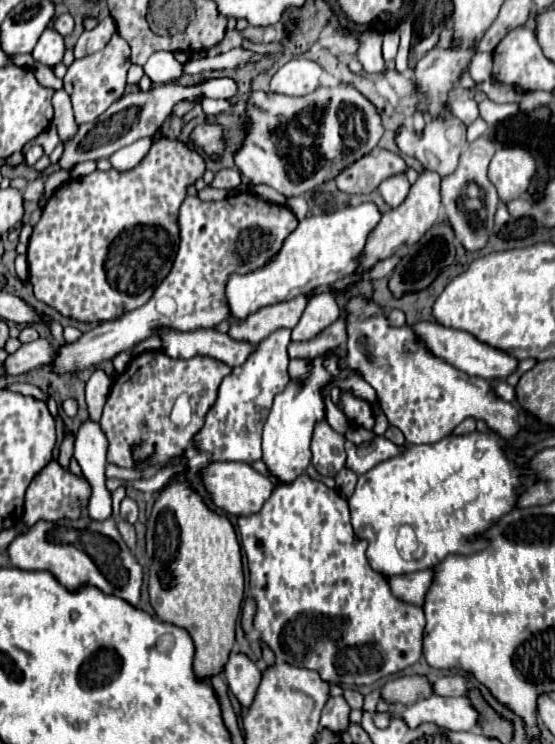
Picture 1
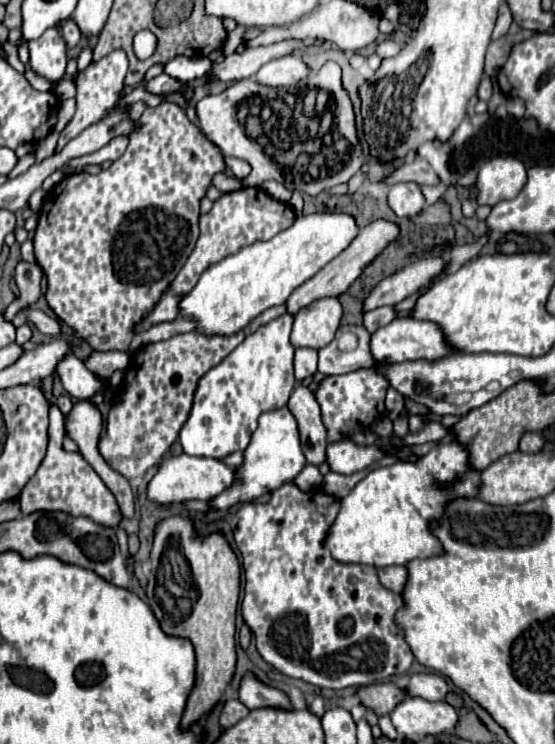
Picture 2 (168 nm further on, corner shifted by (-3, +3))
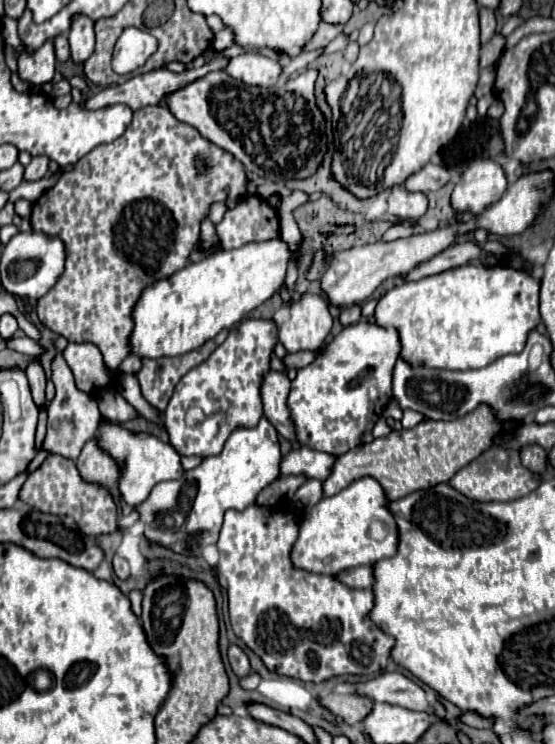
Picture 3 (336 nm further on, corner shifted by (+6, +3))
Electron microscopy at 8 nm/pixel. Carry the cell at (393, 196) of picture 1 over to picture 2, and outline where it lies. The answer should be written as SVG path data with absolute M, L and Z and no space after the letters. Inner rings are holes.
M412 181L396 183L388 191L388 205L398 217L416 217L424 207L424 195Z

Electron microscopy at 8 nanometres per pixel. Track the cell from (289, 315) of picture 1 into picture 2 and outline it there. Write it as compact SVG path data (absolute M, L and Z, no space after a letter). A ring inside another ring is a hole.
M376 219L372 221L370 225L366 225L364 229L360 229L358 237L338 255L334 257L326 267L322 267L312 279L308 279L306 283L302 283L298 289L294 289L294 293L288 297L286 301L286 311L290 315L296 315L302 307L310 305L312 301L316 299L322 299L322 297L340 297L342 293L348 291L348 287L364 273L364 269L376 261L380 257L380 253L392 243L396 241L400 235L400 225L394 223L394 221L386 221L386 219Z

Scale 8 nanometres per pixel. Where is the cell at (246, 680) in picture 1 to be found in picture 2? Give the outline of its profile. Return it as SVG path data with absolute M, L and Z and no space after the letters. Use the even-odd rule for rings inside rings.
M246 673L240 681L240 701L248 709L258 707L278 707L278 709L290 709L290 699L286 693L282 693L276 687L270 687L262 683L254 673Z

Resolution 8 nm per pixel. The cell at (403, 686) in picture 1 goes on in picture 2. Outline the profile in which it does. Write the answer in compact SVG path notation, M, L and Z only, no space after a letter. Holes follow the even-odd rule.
M390 681L390 683L374 683L360 687L358 697L366 707L374 709L378 715L388 715L398 703L402 703L408 697L408 693L406 689Z

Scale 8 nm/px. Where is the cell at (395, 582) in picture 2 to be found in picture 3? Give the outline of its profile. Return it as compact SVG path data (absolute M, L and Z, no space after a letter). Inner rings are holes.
M369 565L345 569L345 571L337 573L335 577L337 577L343 585L349 585L349 587L353 587L353 589L365 589L365 587L371 587L371 583L373 583L371 567L369 567Z

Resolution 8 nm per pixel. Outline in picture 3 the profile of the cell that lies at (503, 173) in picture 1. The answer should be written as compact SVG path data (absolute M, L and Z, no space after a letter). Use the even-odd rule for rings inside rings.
M479 157L466 168L461 181L451 193L451 207L455 213L481 213L497 203L507 189L507 179L491 158Z

